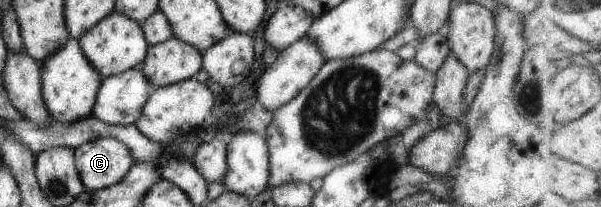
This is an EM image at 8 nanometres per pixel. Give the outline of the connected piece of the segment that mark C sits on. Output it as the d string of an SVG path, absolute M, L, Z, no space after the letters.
M94 138L73 153L80 182L89 191L118 182L134 164L128 147L113 138Z

